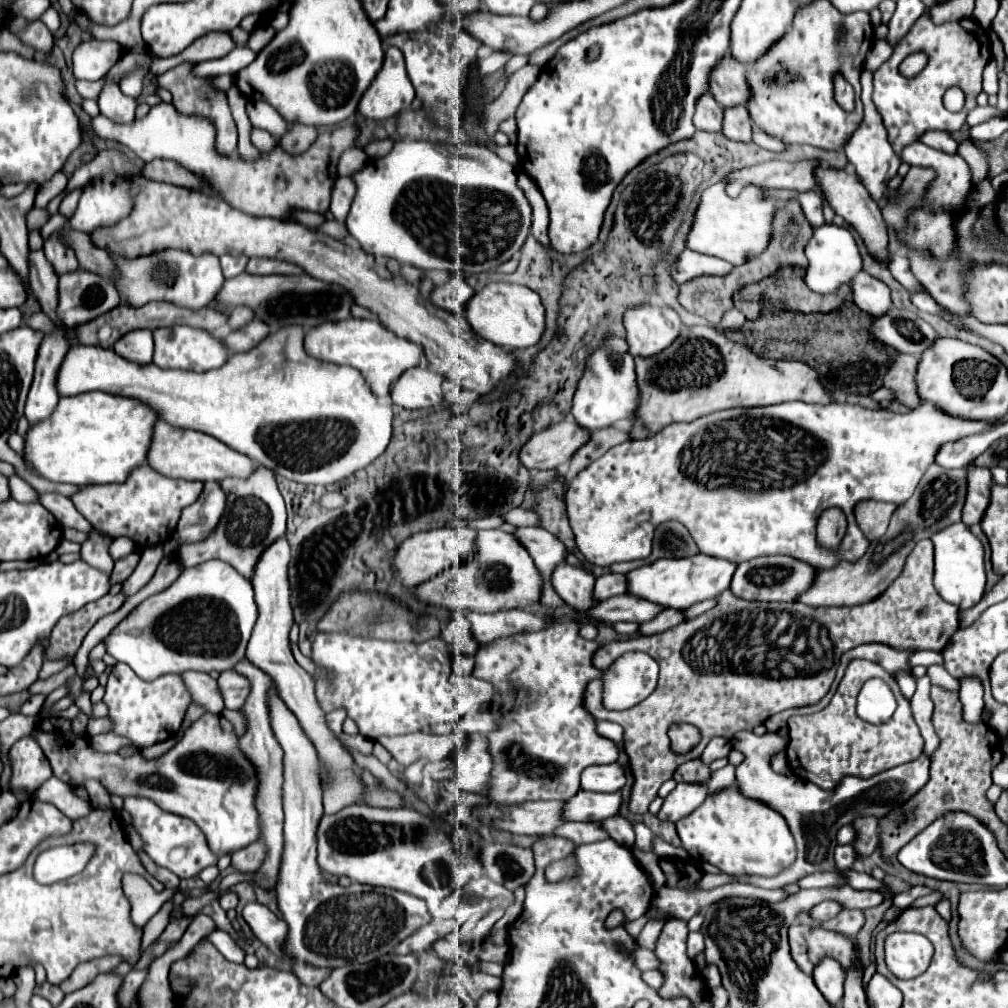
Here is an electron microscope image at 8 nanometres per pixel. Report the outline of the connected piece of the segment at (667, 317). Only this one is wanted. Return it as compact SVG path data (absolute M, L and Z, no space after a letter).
M644 304L630 308L630 312L624 314L624 326L626 342L630 344L630 356L638 358L654 356L670 346L682 330L682 320L670 308Z

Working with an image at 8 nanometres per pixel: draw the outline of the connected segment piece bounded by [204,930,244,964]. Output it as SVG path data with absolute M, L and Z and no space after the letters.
M214 930L214 932L210 932L210 936L206 936L204 940L208 940L210 944L214 944L216 948L218 948L218 952L226 958L226 960L230 960L230 962L244 962L244 950L232 940L232 936L228 934L228 932L224 932L224 930Z

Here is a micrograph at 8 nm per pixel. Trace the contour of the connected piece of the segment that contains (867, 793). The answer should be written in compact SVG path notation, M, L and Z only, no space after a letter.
M738 732L734 738L734 748L738 748L744 754L744 762L736 768L736 780L742 794L748 798L756 798L772 806L776 812L784 816L788 822L796 846L798 846L798 858L796 862L780 872L774 878L756 878L756 876L736 876L740 884L760 886L760 888L784 888L788 884L798 882L800 878L814 874L814 872L830 872L834 870L834 848L836 848L836 834L844 824L852 824L856 818L882 818L898 804L904 804L914 796L914 792L920 792L926 786L926 780L930 780L928 766L930 758L922 754L918 760L912 760L908 764L890 768L882 774L876 774L872 778L858 778L858 776L844 776L842 782L832 790L822 790L812 782L800 780L800 778L786 778L776 772L772 772L770 759L777 752L784 751L788 740L784 736L778 736L774 732L768 732L766 736L756 736L754 732Z

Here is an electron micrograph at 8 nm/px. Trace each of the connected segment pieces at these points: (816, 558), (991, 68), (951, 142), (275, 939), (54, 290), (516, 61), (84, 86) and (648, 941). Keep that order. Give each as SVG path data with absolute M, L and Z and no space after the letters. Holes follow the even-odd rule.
M784 402L784 404L774 404L774 406L760 406L760 408L730 408L730 410L720 410L714 414L706 414L698 420L692 422L680 422L680 424L670 424L666 426L662 432L644 438L644 440L630 440L624 444L618 444L614 448L610 448L602 458L598 458L596 462L592 462L586 470L582 470L570 484L570 492L566 492L566 508L568 508L568 520L572 520L572 532L576 536L576 544L580 548L580 552L586 556L586 560L590 564L596 566L610 566L614 562L626 562L626 560L640 560L646 558L650 554L650 540L654 536L654 528L662 522L668 520L678 520L680 524L684 524L690 532L690 536L694 538L694 542L698 544L702 554L708 556L716 556L716 558L726 558L732 560L736 564L758 558L758 556L770 556L770 554L786 554L786 556L794 556L798 560L804 560L808 564L814 564L816 568L834 568L834 564L842 562L842 560L858 560L864 552L866 552L866 538L862 536L860 528L856 526L854 520L854 504L860 500L878 500L878 502L892 502L892 504L904 504L916 490L916 484L920 482L920 478L924 476L926 468L934 462L938 448L946 442L952 440L960 440L964 436L972 436L978 432L984 432L992 426L994 422L982 422L982 420L966 420L960 416L950 416L946 412L942 412L938 406L926 402L920 404L914 410L908 410L904 414L898 412L890 412L886 408L880 410L866 410L860 406L850 406L850 404L806 404L806 402ZM826 508L840 508L846 514L848 520L848 528L846 534L842 538L842 542L838 544L838 548L830 550L824 548L822 544L818 544L816 540L816 522L820 518L820 514Z
M990 62L984 68L984 92L986 94L996 94L998 92L998 78L996 78L996 64Z
M926 132L926 134L922 134L922 142L936 150L942 150L948 154L958 154L958 142L948 132Z
M258 902L246 904L242 916L246 918L254 936L262 940L262 944L266 944L274 952L280 950L280 944L286 938L286 930L288 930L280 918L276 918L264 904Z
M30 252L30 286L38 298L42 312L54 320L54 310L58 304L58 276L44 258L44 252Z
M512 56L512 58L506 62L506 66L504 66L504 74L506 74L506 76L512 76L512 72L516 72L518 68L522 68L526 62L528 62L528 56Z
M76 80L76 90L82 98L92 98L96 100L98 94L100 94L100 88L102 88L102 80L98 82L86 82L86 80Z
M650 920L650 922L646 922L646 926L642 928L642 932L636 938L636 942L640 946L644 946L644 948L652 948L654 950L654 944L658 942L658 936L660 936L662 926L664 926L662 920Z

